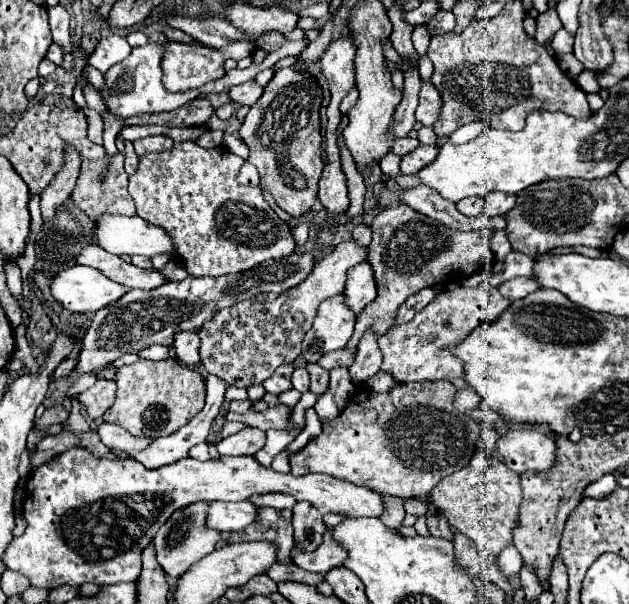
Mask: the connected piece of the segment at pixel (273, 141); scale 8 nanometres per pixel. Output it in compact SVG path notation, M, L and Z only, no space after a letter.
M285 67L275 71L261 99L249 109L239 137L249 147L247 161L253 163L275 203L291 217L301 217L317 199L317 183L325 167L323 143L319 133L319 107L323 91L309 73Z

